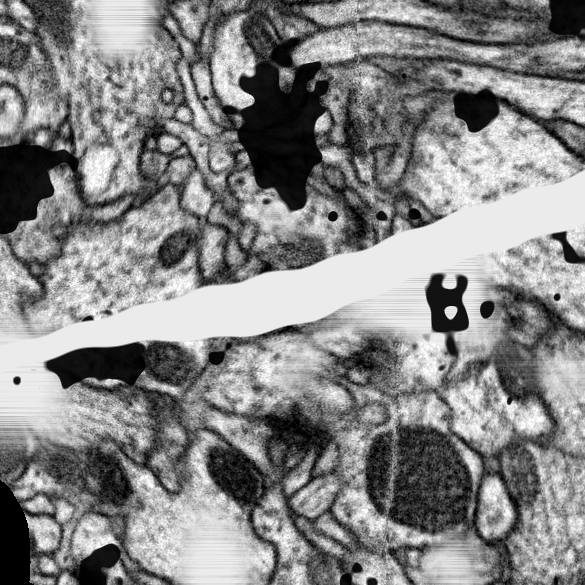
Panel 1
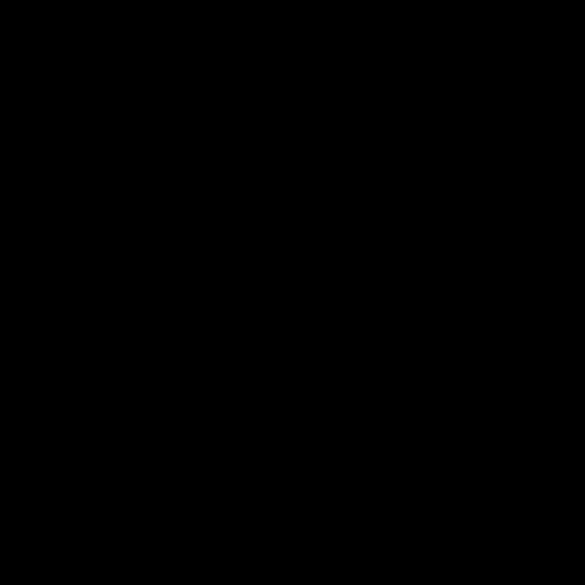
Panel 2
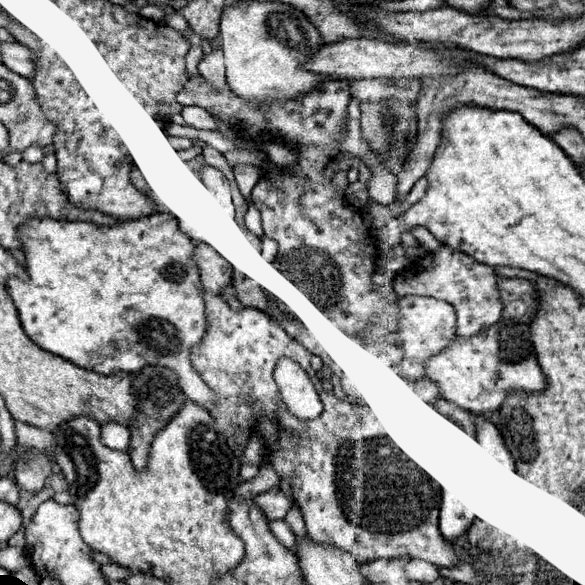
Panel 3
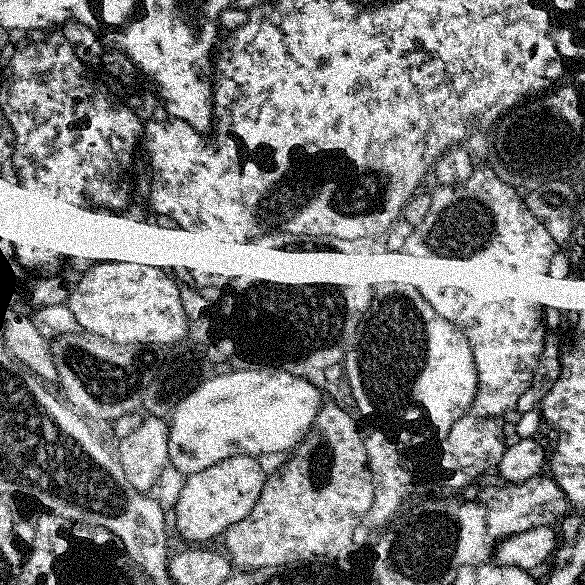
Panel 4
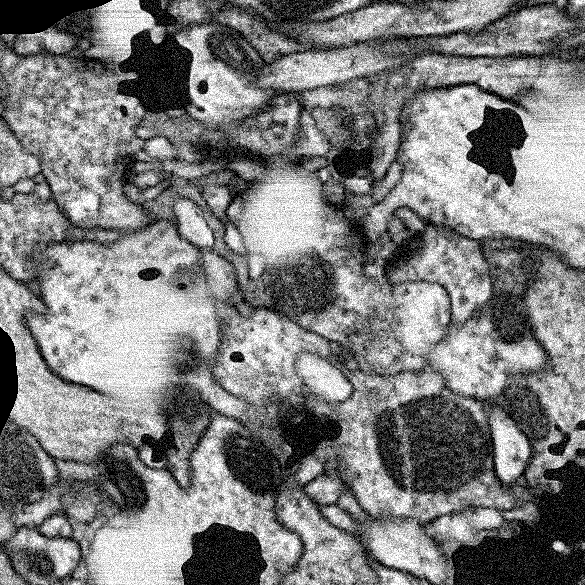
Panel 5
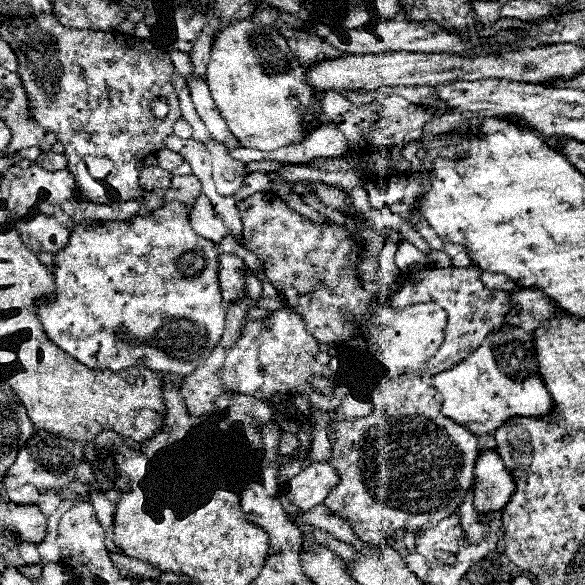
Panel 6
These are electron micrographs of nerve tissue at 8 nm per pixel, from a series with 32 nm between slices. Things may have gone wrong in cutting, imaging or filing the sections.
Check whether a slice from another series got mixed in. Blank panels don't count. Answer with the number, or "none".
4

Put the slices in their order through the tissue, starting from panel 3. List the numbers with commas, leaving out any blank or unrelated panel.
3, 5, 1, 6

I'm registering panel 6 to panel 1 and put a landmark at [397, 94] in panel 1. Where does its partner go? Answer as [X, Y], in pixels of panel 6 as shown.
[415, 122]

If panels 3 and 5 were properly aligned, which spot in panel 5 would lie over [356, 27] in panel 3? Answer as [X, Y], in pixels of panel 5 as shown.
[290, 42]

